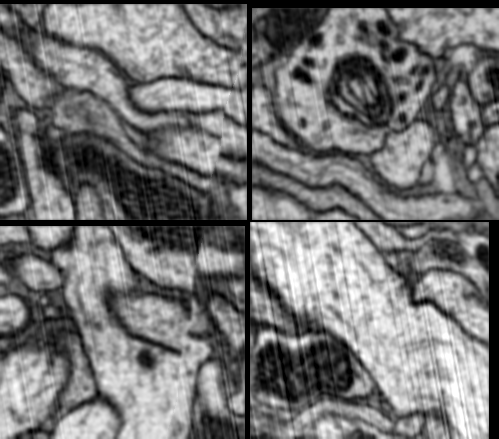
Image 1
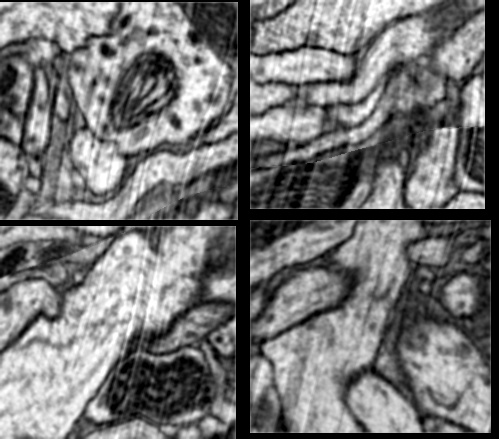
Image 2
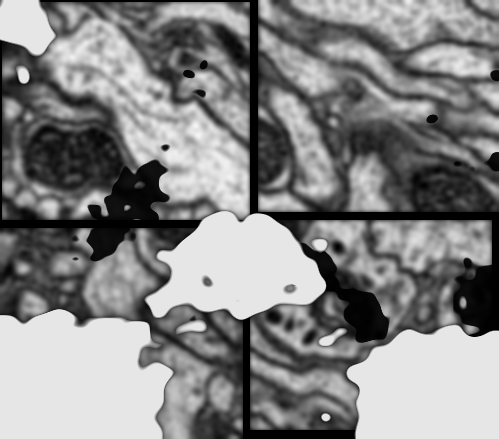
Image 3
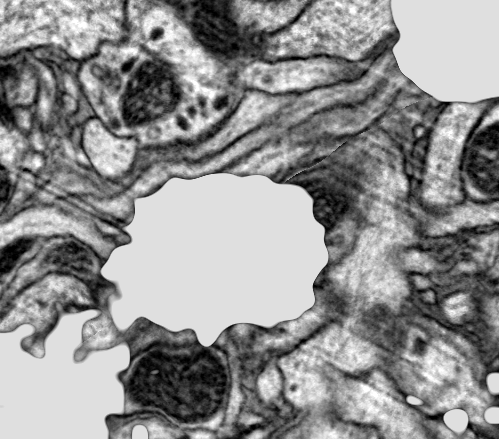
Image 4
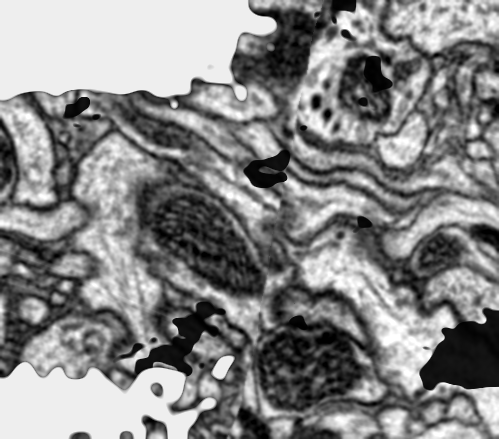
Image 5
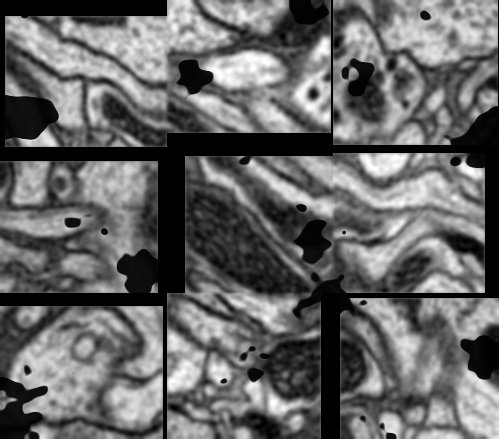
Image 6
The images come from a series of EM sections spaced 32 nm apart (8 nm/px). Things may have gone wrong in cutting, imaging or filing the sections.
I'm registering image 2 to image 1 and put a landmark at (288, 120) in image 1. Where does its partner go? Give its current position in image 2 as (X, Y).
(216, 115)

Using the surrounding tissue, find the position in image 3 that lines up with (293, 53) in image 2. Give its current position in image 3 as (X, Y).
(461, 47)

